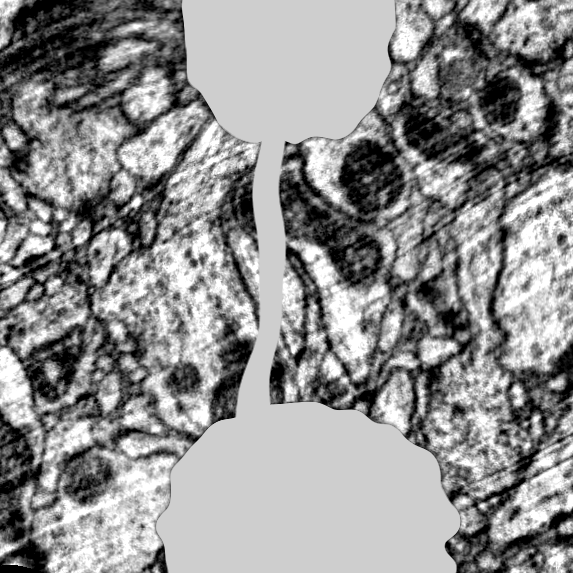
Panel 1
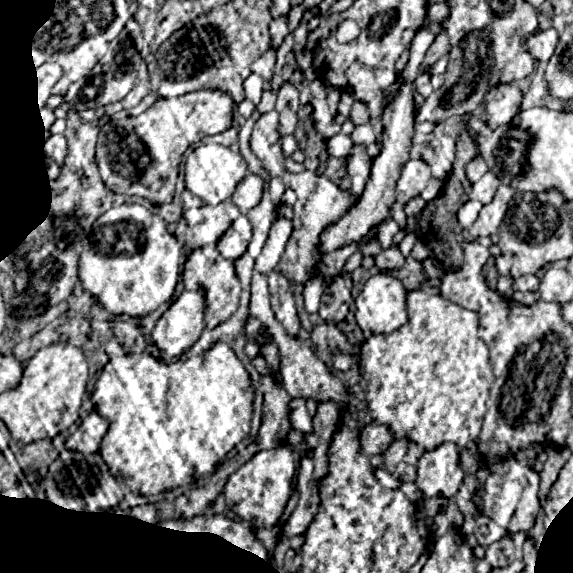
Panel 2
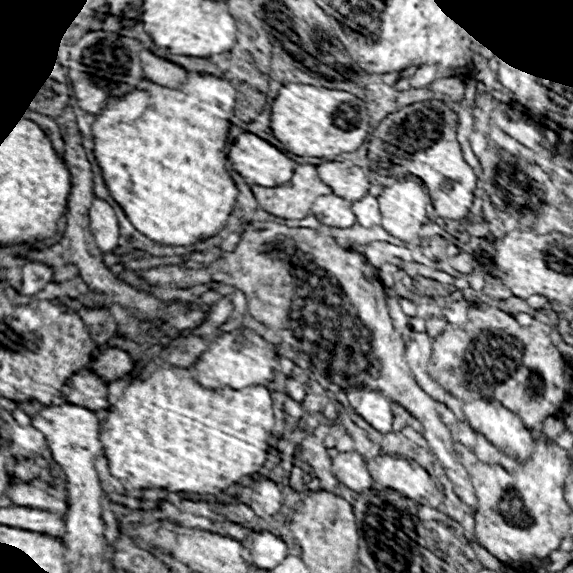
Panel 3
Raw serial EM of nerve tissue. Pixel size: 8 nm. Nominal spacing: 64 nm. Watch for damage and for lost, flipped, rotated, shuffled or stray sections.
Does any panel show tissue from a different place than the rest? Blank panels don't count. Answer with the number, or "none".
1

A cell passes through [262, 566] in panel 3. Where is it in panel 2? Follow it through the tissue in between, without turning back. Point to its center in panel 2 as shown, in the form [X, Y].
[558, 286]

